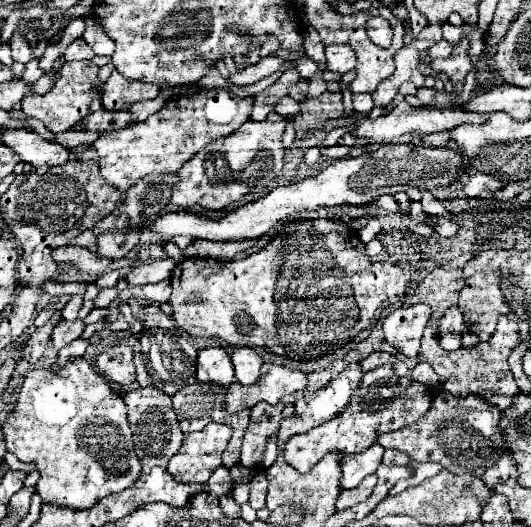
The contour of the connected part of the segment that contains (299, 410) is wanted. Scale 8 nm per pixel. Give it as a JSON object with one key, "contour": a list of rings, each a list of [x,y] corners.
{"contour":[[[349,364],[349,368],[343,370],[337,376],[337,380],[329,382],[323,388],[325,392],[315,392],[295,400],[295,414],[280,424],[277,446],[283,450],[283,444],[289,440],[289,436],[311,430],[341,414],[341,410],[345,410],[345,404],[351,400],[355,388],[359,386],[361,378],[363,378],[361,366]]]}

